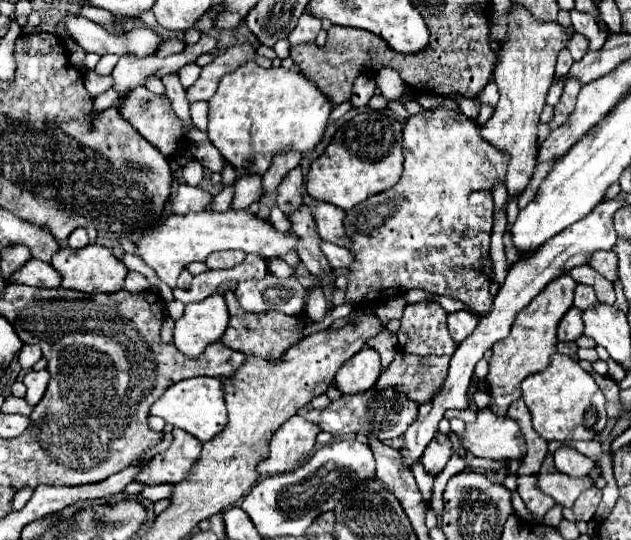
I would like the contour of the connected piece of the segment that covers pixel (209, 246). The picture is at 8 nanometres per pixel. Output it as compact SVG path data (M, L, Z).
M228 209L226 213L200 211L186 215L166 215L152 226L152 229L144 231L141 239L134 245L136 255L146 265L150 265L164 283L168 283L174 289L180 271L192 261L204 261L212 251L240 249L244 253L254 253L272 259L282 257L284 253L296 249L296 237L292 233L280 233L268 221L258 219L248 209L246 211Z

